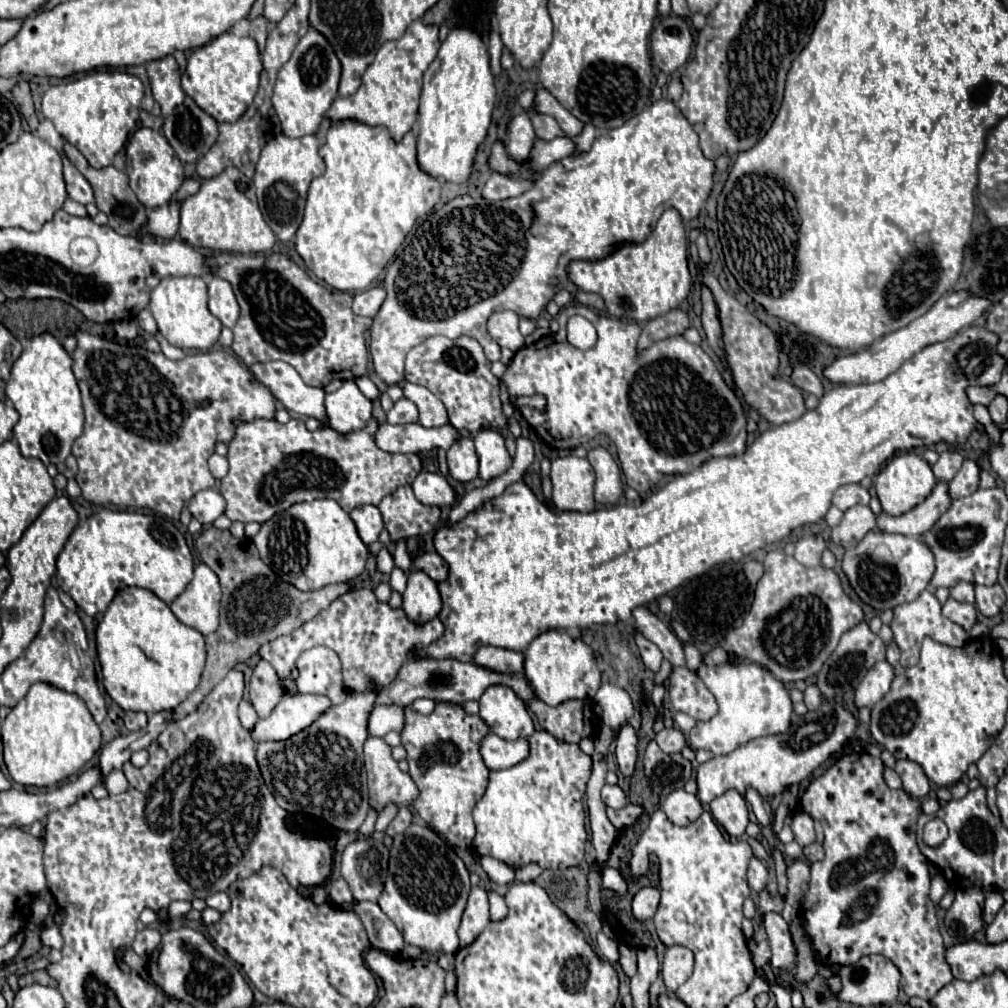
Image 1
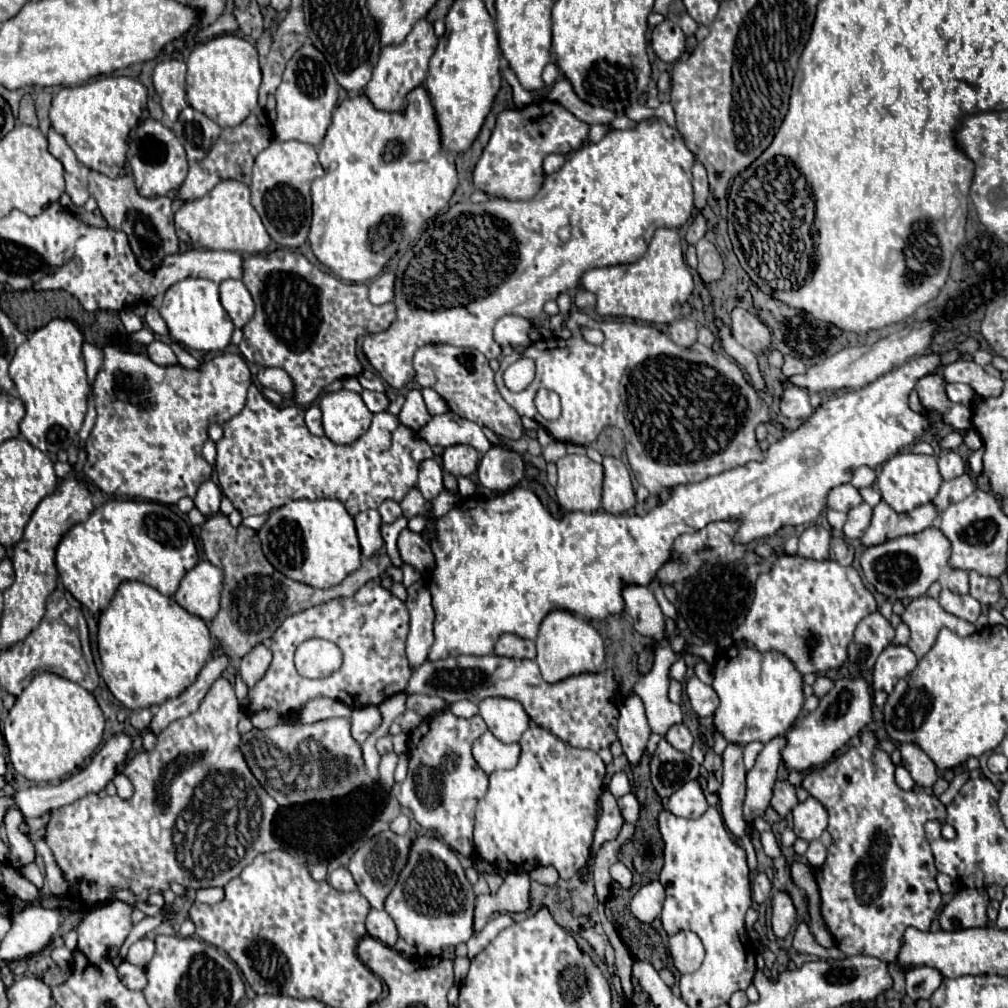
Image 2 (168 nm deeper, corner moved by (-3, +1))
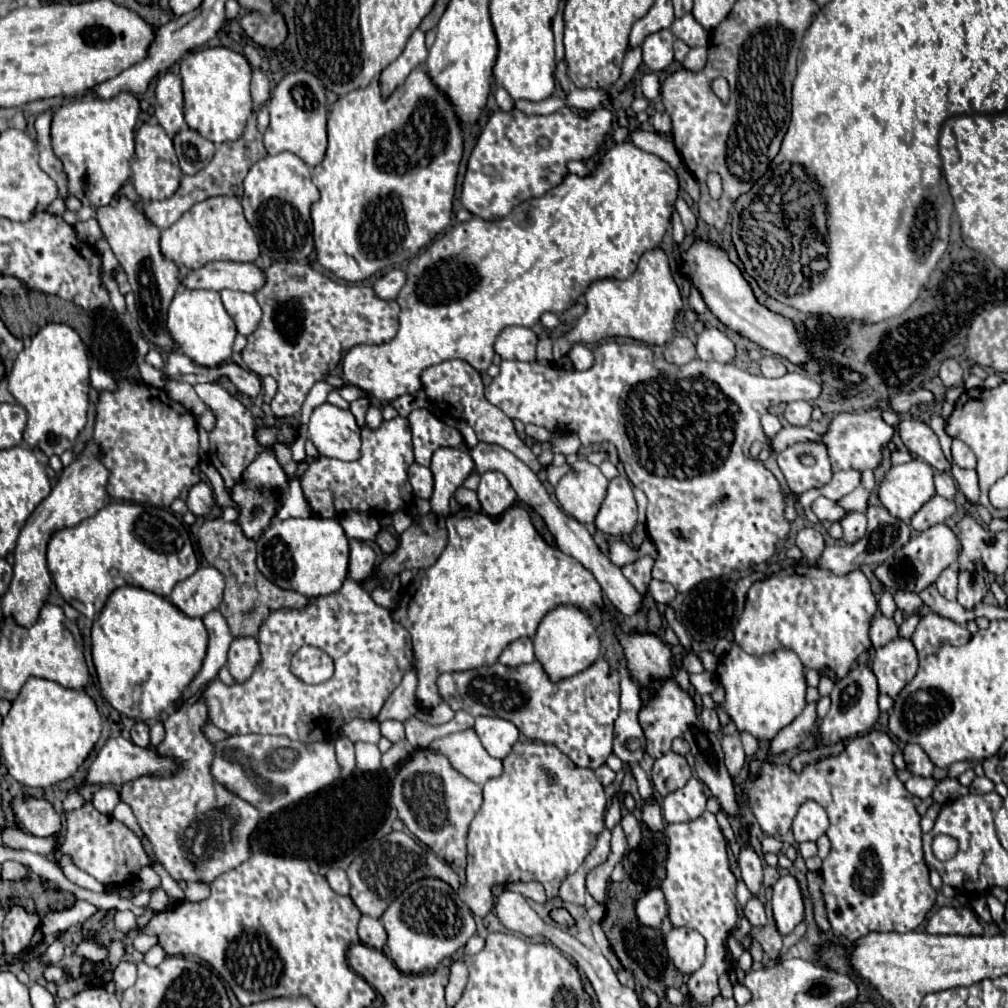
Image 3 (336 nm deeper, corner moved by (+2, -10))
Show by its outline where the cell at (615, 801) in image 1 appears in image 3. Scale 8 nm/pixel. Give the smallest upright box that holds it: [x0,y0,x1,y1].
[620,812,640,848]

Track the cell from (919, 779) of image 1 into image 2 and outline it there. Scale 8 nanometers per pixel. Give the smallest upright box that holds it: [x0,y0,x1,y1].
[899,743,937,787]

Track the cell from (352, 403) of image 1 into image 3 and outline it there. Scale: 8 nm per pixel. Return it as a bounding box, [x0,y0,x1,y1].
[308,402,360,460]

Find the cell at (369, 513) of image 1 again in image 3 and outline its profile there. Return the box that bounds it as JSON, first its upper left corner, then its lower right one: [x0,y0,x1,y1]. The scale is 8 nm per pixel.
[348,538,376,582]

